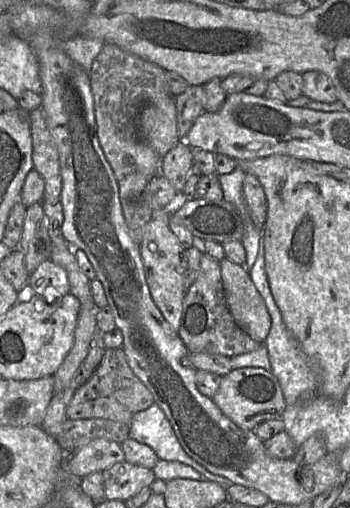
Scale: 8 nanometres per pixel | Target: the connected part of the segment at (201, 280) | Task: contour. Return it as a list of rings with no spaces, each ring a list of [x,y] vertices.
[[[202,252],[200,267],[193,284],[186,290],[177,335],[189,354],[209,353],[228,357],[256,350],[262,343],[254,341],[234,321],[227,307],[221,278],[220,261]]]

